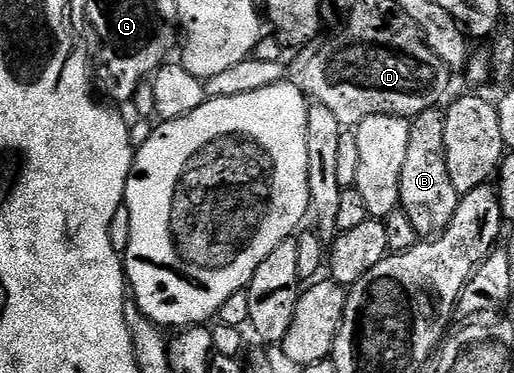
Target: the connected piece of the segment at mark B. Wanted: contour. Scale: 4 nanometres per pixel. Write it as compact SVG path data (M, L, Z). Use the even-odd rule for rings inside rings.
M436 107L410 118L409 151L405 151L405 167L401 167L399 203L423 239L434 239L447 230L461 196L453 187L453 179L449 179L449 167L445 163L443 114L444 110Z

